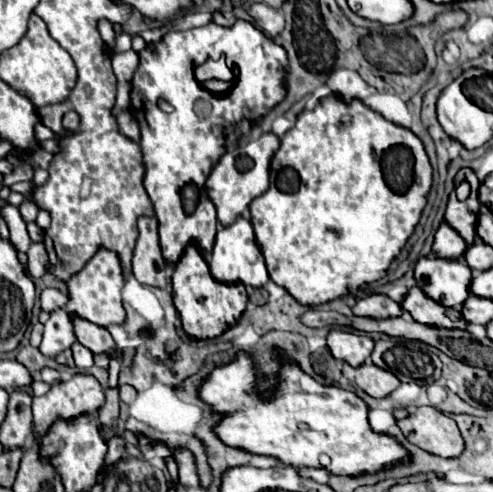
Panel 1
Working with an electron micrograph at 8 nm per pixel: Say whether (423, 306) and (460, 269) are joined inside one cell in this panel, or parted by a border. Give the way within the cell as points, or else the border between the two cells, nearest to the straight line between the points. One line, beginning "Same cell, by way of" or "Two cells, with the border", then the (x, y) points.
Two cells, with the border (417, 285), (420, 285), (422, 292), (428, 298), (434, 300), (434, 302), (461, 311)

